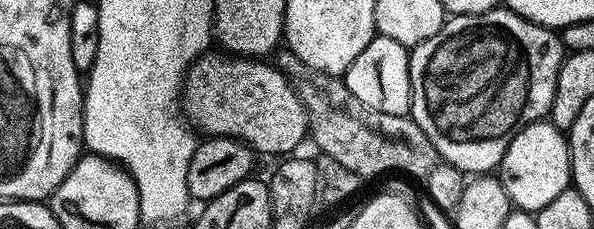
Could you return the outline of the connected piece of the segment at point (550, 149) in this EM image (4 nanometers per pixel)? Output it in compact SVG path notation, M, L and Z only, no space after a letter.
M549 120L521 126L503 154L501 181L512 207L537 212L572 185L569 138Z

